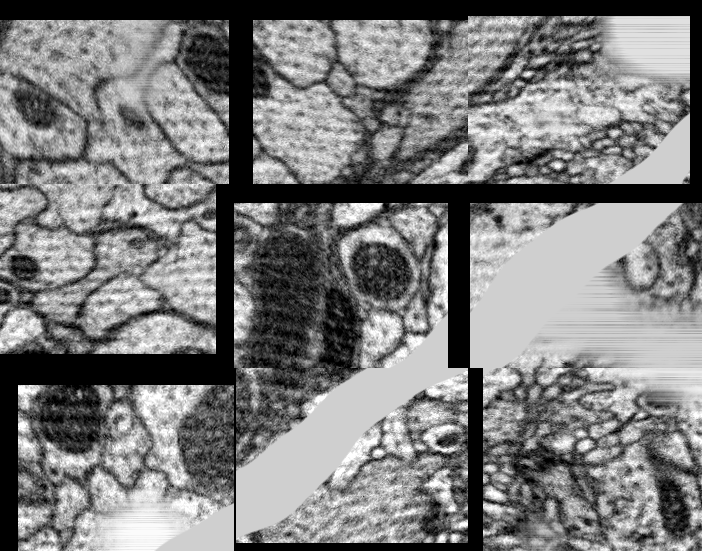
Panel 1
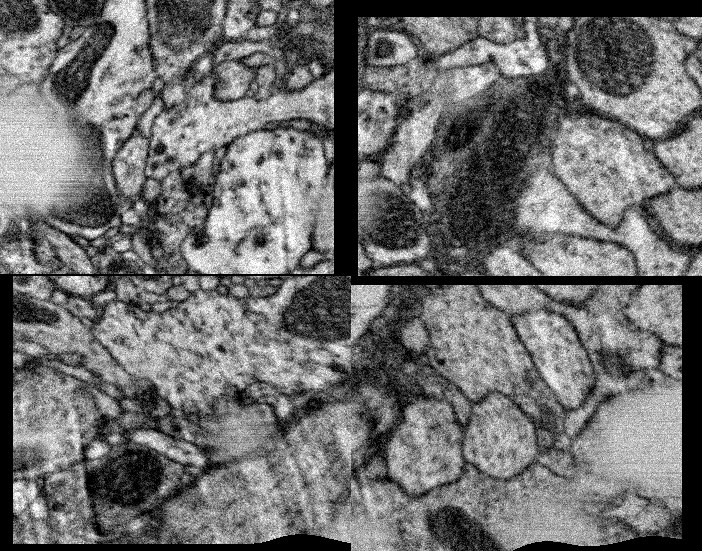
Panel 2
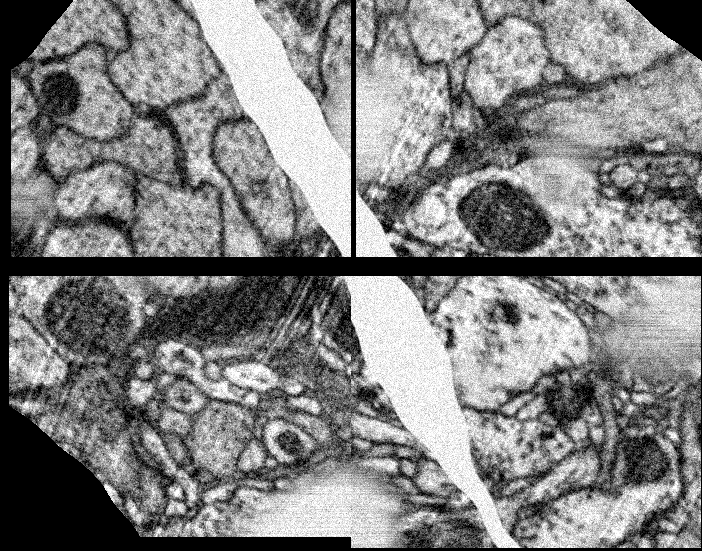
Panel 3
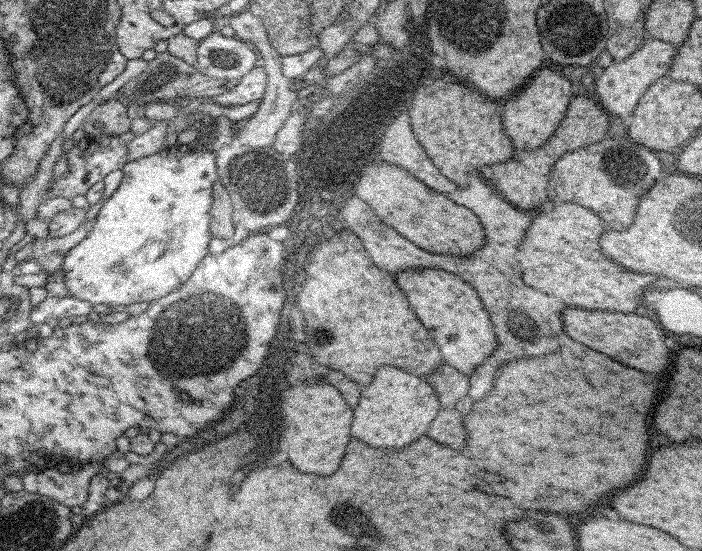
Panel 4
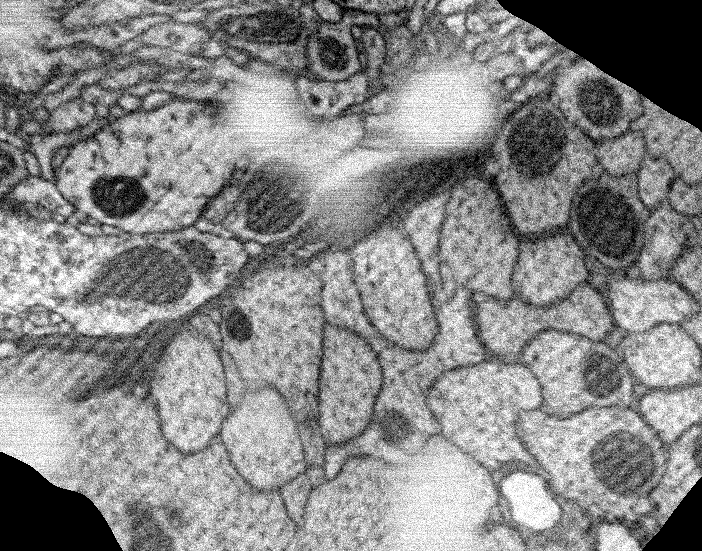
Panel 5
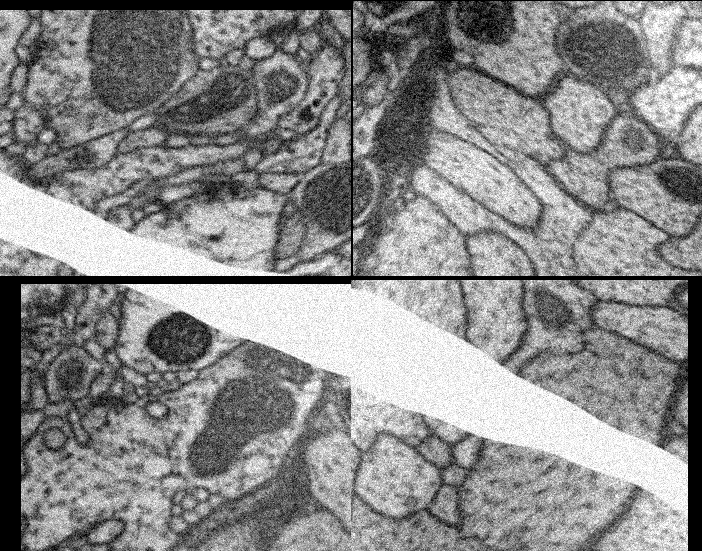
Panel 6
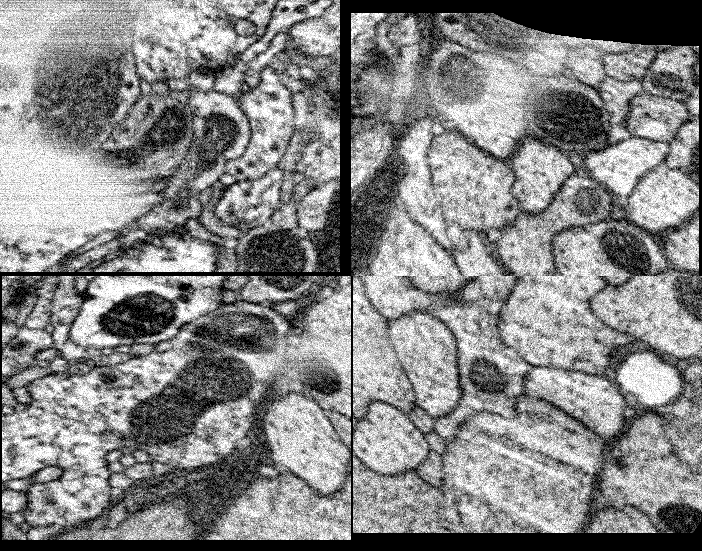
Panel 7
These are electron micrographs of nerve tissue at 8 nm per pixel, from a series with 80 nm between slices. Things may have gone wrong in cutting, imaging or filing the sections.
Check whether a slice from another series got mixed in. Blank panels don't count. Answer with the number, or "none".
none

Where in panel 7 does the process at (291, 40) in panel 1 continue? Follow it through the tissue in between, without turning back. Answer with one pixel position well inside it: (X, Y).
(387, 442)

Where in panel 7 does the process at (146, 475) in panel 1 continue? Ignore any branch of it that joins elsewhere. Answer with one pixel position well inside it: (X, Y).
(548, 57)

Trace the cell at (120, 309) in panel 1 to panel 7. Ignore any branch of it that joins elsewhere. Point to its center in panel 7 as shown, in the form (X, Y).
(538, 167)

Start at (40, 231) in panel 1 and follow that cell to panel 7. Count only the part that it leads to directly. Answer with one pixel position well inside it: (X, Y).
(607, 265)

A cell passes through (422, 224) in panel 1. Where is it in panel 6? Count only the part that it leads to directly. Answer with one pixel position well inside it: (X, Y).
(291, 233)

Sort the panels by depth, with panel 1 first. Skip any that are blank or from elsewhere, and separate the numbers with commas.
1, 2, 3, 4, 5, 6, 7

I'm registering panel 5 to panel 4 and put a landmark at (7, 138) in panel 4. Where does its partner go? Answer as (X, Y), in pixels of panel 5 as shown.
(72, 0)

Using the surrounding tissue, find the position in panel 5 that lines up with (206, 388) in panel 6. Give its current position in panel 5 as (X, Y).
(114, 245)

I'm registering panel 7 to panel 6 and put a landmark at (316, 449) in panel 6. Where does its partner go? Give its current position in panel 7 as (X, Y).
(284, 421)

